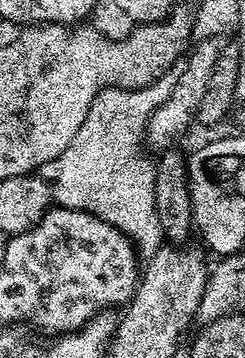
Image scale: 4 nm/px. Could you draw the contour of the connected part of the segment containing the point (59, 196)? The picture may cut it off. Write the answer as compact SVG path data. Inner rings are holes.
M167 74L143 88L105 88L98 92L92 106L86 109L84 122L78 125L72 142L68 142L68 150L59 152L58 157L48 162L44 169L44 179L52 186L52 200L55 205L101 216L131 237L135 249L146 258L163 247L164 237L160 230L160 218L156 218L154 166L149 159L146 161L138 153L138 143L143 143L150 113L156 110L156 106L160 106L160 102L164 102L164 98L168 98L173 85L174 76Z

